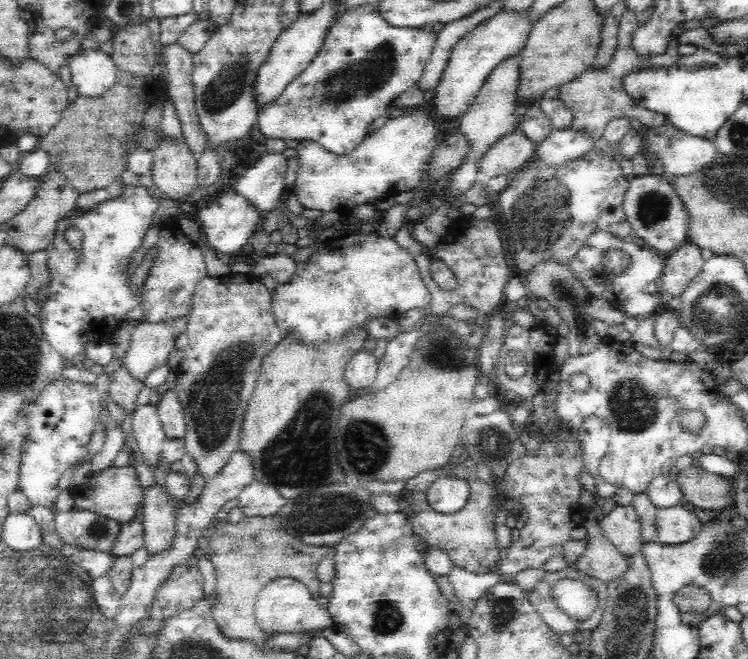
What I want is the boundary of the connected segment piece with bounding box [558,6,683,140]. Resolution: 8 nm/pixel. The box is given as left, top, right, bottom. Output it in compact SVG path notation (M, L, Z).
M627 6L620 16L619 28L616 33L616 46L610 60L603 65L592 63L582 71L582 74L575 76L570 82L558 88L560 100L571 112L571 125L573 127L580 127L580 129L584 127L584 129L592 133L594 140L604 135L608 122L620 120L620 118L637 118L642 122L644 129L648 127L658 128L667 122L664 114L638 105L630 97L630 93L628 93L628 89L624 85L624 80L626 80L627 76L634 74L634 72L648 72L648 70L659 70L660 68L662 70L668 70L674 64L678 64L680 58L683 57L678 52L680 37L679 35L673 36L672 44L668 45L666 54L662 54L658 58L638 58L631 47L632 35L638 26L640 26L638 14L636 14L634 9L630 9Z

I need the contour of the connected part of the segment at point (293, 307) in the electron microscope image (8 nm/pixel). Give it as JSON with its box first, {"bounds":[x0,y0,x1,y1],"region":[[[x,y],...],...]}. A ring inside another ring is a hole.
{"bounds":[271,234,430,350],"region":[[[352,234],[350,237],[323,238],[322,244],[305,263],[297,266],[295,275],[274,287],[271,292],[271,311],[282,332],[282,340],[294,337],[296,342],[316,350],[326,344],[342,341],[355,333],[367,333],[366,324],[374,318],[398,318],[402,312],[418,308],[430,312],[430,294],[419,275],[414,256],[398,247],[393,238],[380,238]]]}

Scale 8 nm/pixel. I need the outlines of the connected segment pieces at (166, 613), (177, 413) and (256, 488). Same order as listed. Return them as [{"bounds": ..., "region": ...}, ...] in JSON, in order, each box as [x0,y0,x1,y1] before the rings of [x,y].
[{"bounds":[149,562,204,618],"region":[[[184,562],[174,568],[170,576],[164,581],[164,584],[158,589],[153,603],[149,608],[149,615],[154,618],[172,618],[180,614],[183,610],[194,606],[196,602],[202,599],[204,599],[204,595],[200,571],[197,569],[197,566],[190,566],[187,562]]]},{"bounds":[157,391,187,440],"region":[[[172,391],[166,392],[157,404],[158,416],[162,423],[165,437],[170,440],[183,440],[187,426],[183,410]]]},{"bounds":[237,480,286,518],"region":[[[254,480],[243,488],[238,500],[240,503],[237,506],[248,518],[274,514],[284,506],[286,501],[272,486]]]}]

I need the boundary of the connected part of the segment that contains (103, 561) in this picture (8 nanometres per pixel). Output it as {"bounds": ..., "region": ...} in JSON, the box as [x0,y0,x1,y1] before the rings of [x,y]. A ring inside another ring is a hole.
{"bounds":[60,544,114,580],"region":[[[63,544],[60,549],[61,553],[79,566],[84,575],[89,576],[91,580],[104,576],[114,562],[107,553],[88,550],[76,545]]]}

